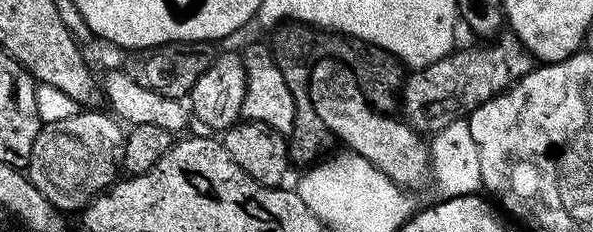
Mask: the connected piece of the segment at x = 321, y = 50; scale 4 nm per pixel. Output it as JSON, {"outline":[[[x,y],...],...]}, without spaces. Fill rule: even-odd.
{"outline":[[[285,22],[271,33],[270,47],[272,56],[276,59],[278,70],[282,70],[282,78],[286,78],[286,86],[290,86],[290,94],[294,94],[294,126],[287,141],[290,160],[293,165],[311,165],[319,161],[334,144],[334,137],[315,113],[312,99],[308,97],[310,69],[313,64],[331,58],[345,68],[350,68],[362,94],[377,113],[391,113],[398,104],[398,93],[406,76],[405,65],[396,57],[384,52],[381,48],[367,44],[357,36],[347,36],[344,32],[334,32],[326,28],[318,28],[314,24]],[[273,35],[273,36],[272,36]],[[325,151],[325,152],[324,152]],[[324,152],[324,153],[323,153]]]}

